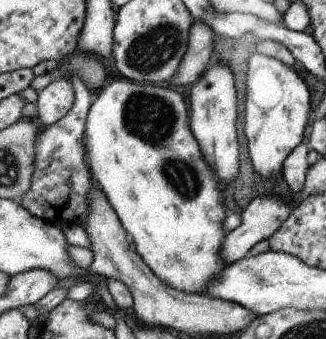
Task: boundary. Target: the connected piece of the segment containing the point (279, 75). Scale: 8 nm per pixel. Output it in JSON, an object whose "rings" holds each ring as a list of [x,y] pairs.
{"rings":[[[259,50],[251,52],[246,79],[244,131],[248,139],[251,163],[257,173],[261,173],[261,179],[279,181],[283,175],[285,159],[305,137],[309,89],[293,67],[287,67],[283,61],[263,55]]]}

